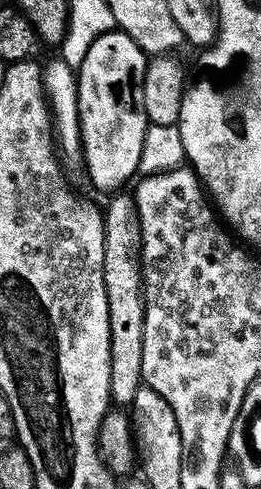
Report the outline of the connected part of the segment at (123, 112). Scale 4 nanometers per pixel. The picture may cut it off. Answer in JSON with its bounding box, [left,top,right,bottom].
[76,28,148,191]

